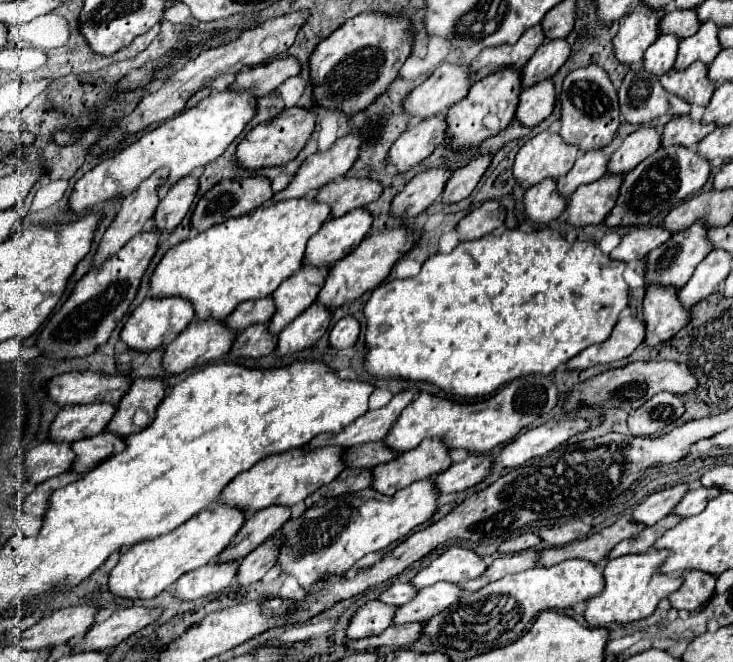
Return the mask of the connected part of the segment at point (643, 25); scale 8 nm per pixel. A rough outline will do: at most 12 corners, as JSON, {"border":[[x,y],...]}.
{"border":[[642,5],[620,19],[616,57],[640,63],[660,35],[664,9]]}

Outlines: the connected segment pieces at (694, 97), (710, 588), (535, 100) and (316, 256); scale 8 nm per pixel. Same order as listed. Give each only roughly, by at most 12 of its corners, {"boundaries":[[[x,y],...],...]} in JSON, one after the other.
{"boundaries":[[[700,61],[660,77],[662,87],[706,105],[714,93],[708,67]],[[684,571],[666,597],[674,609],[696,611],[714,595],[714,575]],[[554,81],[522,91],[516,119],[540,125],[556,105]],[[366,209],[332,217],[306,265],[334,265],[370,233]]]}

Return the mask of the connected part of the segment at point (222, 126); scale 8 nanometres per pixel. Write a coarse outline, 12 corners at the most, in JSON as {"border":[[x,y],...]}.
{"border":[[212,91],[102,159],[72,211],[124,197],[160,167],[168,189],[220,157],[256,115],[250,91]]}

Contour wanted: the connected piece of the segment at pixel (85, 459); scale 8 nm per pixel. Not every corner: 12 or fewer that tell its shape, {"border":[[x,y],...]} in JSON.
{"border":[[110,431],[72,443],[72,471],[84,473],[124,451]]}

